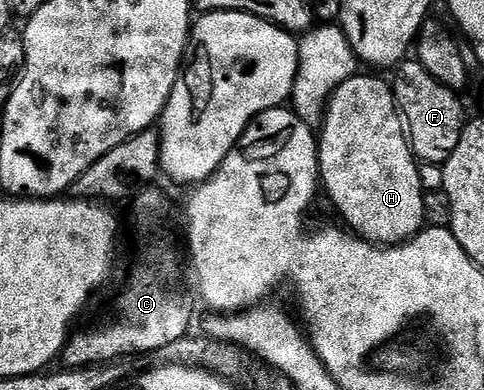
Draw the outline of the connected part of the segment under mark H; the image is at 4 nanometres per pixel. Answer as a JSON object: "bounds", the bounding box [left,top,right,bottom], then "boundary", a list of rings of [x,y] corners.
{"bounds":[317,73,427,245],"boundary":[[[359,73],[353,75],[348,81],[344,81],[338,88],[330,95],[330,101],[326,104],[324,118],[320,124],[320,134],[317,136],[318,141],[318,173],[320,176],[321,186],[324,188],[324,195],[334,202],[336,210],[342,214],[341,222],[353,234],[379,245],[397,245],[406,242],[408,239],[413,239],[419,231],[427,226],[426,220],[426,199],[422,196],[422,175],[418,172],[420,168],[419,160],[414,158],[414,153],[410,149],[410,140],[404,134],[404,124],[402,116],[398,107],[394,104],[394,93],[389,82],[386,83],[382,79],[377,79],[374,75],[365,75]]]}

